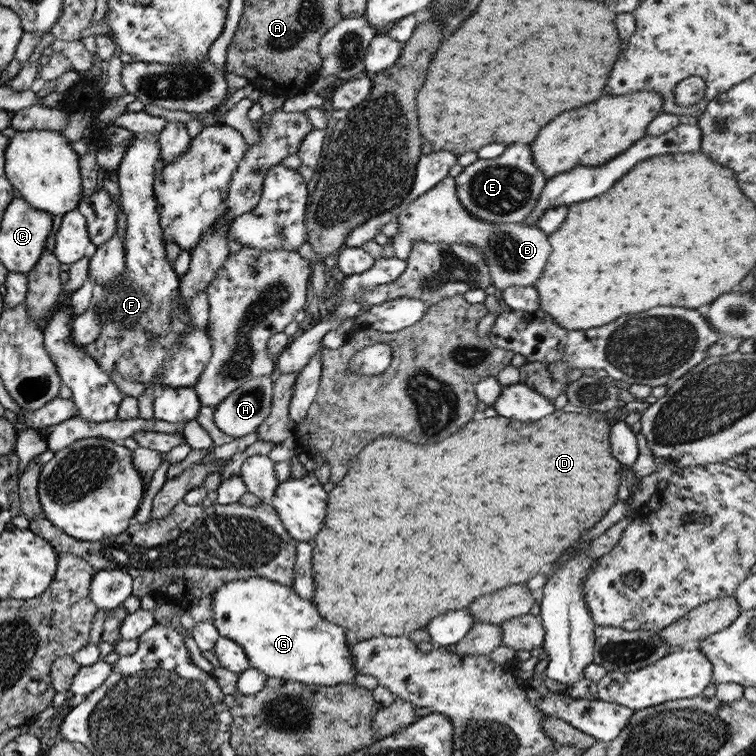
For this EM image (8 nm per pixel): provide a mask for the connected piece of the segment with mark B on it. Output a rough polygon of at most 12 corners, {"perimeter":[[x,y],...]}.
{"perimeter":[[448,175],[403,206],[389,239],[472,244],[498,290],[532,286],[552,248],[529,224],[488,224]]}

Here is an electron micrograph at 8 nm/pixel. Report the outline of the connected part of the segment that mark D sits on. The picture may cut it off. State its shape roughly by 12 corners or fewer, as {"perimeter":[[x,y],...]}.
{"perimeter":[[596,413],[374,440],[314,540],[353,645],[525,585],[618,500]]}

